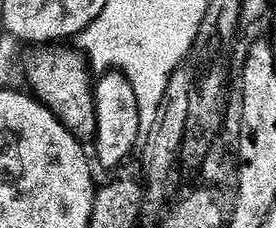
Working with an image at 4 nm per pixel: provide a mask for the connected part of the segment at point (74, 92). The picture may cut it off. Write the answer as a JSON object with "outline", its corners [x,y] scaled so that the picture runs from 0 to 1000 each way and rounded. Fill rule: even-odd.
{"outline":[[[141,202],[123,215],[127,228],[98,263],[98,351],[112,364],[109,399],[127,434],[149,443],[181,491],[196,500],[228,539],[268,596],[286,601],[290,618],[315,623],[341,601],[348,575],[348,443],[344,390],[337,364],[333,303],[308,259],[297,224],[243,211],[257,202]]]}

